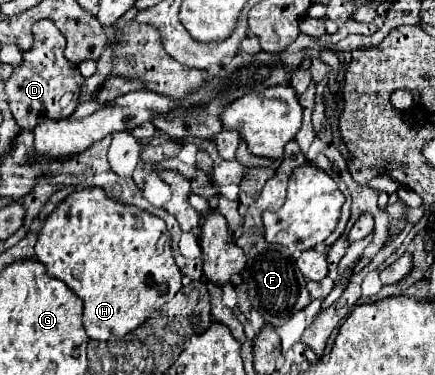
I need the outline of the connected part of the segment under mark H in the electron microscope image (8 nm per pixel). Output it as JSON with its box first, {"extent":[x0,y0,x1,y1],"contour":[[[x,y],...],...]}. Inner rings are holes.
{"extent":[35,187,181,341],"contour":[[[99,187],[75,191],[47,217],[35,245],[35,257],[45,265],[51,277],[63,281],[83,299],[83,325],[89,339],[107,341],[127,335],[143,325],[153,311],[161,309],[181,289],[181,271],[169,247],[165,221],[133,205],[109,199]]]}

